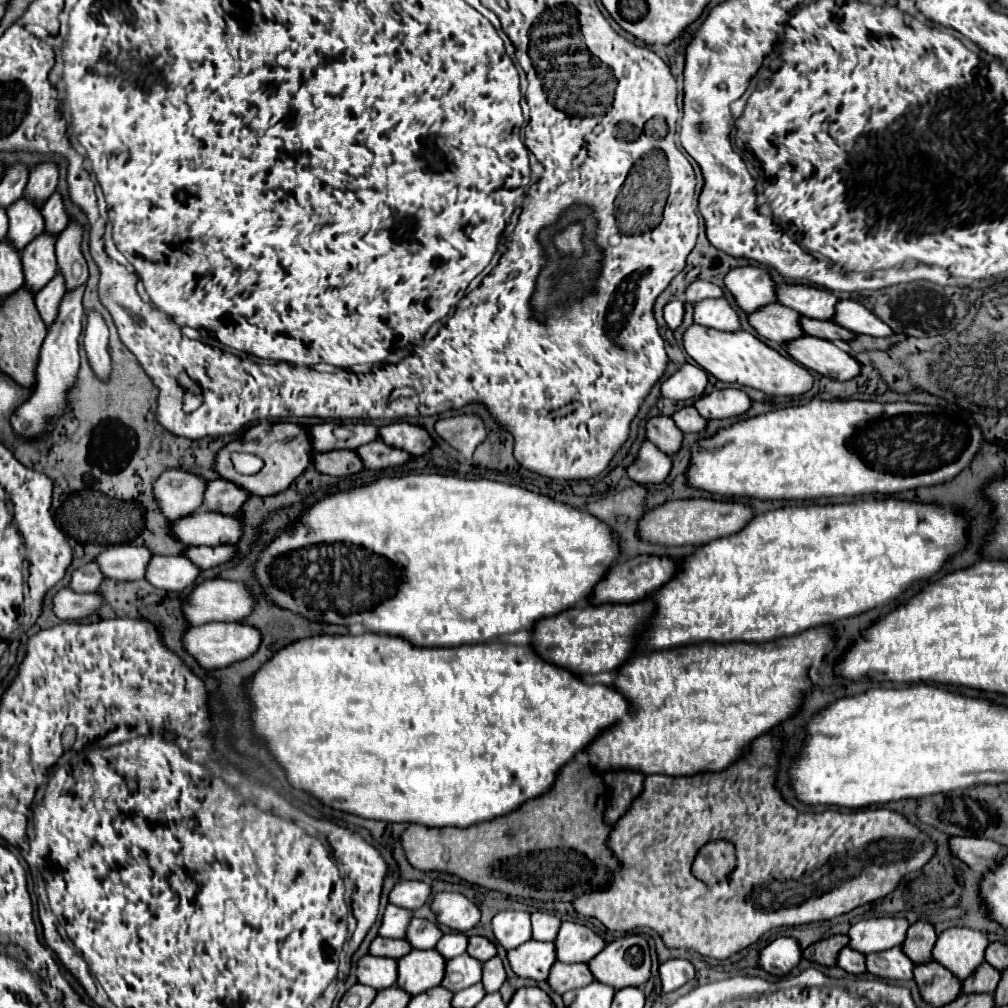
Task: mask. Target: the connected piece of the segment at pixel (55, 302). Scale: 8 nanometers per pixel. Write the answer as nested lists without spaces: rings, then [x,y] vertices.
[[[57,274],[47,284],[47,288],[43,288],[41,292],[35,294],[35,306],[37,306],[39,316],[45,322],[45,326],[51,326],[55,322],[63,294],[65,294],[65,282],[63,282],[61,274]]]

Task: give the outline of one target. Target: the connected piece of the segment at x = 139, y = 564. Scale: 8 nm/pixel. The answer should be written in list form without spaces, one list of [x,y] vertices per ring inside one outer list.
[[[113,546],[101,550],[95,556],[99,570],[105,578],[135,582],[145,576],[145,566],[153,554],[147,548],[137,546]]]

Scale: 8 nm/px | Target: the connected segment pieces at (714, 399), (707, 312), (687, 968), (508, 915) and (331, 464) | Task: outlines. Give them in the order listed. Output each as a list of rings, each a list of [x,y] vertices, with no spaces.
[[[725,388],[725,390],[713,390],[711,394],[701,396],[693,402],[695,410],[703,418],[735,418],[749,410],[751,398],[739,390],[739,388]]]
[[[725,298],[719,300],[701,300],[695,304],[695,324],[699,322],[701,326],[723,330],[723,332],[735,332],[739,330],[739,320],[735,310],[729,306]]]
[[[675,958],[675,960],[667,960],[665,964],[659,966],[659,976],[661,976],[663,992],[673,992],[695,976],[695,968],[691,962]]]
[[[499,912],[491,920],[493,936],[499,946],[511,950],[531,940],[529,912]]]
[[[335,450],[335,452],[321,452],[313,456],[313,466],[321,474],[331,476],[349,476],[363,470],[359,456],[351,450]]]

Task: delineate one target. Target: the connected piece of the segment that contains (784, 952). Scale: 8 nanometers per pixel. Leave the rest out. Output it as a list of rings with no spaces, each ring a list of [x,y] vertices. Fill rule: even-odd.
[[[777,938],[759,952],[759,968],[773,974],[789,974],[801,960],[801,948],[793,938]]]

